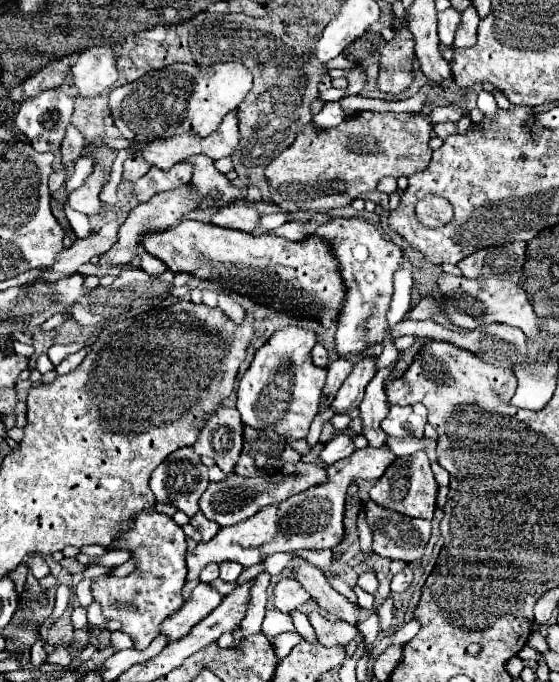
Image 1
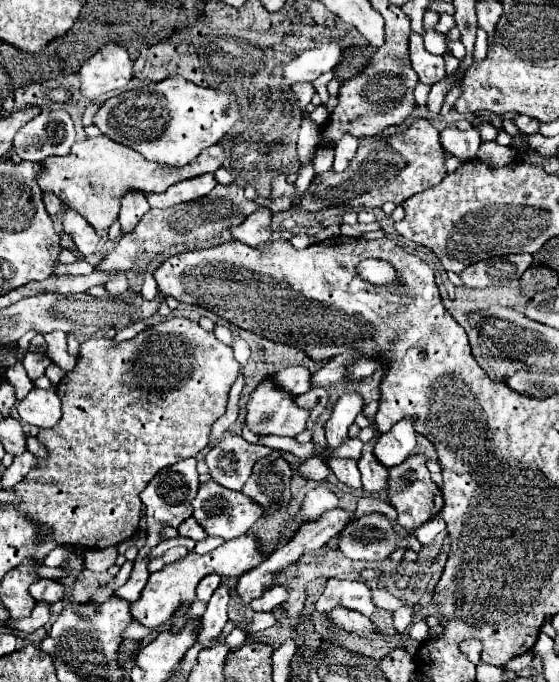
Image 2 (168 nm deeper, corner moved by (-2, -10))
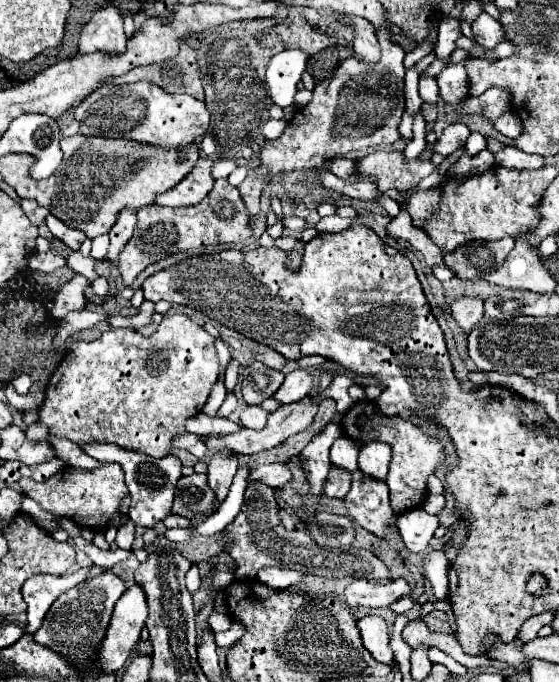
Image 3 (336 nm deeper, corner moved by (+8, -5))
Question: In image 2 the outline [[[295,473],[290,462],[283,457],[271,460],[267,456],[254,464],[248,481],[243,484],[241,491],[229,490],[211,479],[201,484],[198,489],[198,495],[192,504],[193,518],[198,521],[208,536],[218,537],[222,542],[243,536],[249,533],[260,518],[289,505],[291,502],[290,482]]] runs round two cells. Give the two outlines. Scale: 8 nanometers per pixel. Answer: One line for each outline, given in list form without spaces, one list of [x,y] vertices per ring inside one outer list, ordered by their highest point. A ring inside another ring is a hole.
[[[268,456],[261,458],[254,464],[248,481],[243,484],[241,492],[263,506],[266,509],[265,515],[272,514],[275,510],[287,507],[291,502],[290,482],[295,473],[290,462],[287,462],[283,457],[276,460],[271,460]]]
[[[212,479],[200,485],[192,508],[193,518],[198,521],[198,524],[208,533],[208,536],[218,537],[222,542],[233,540],[233,538],[249,533],[250,529],[266,513],[266,509],[263,506],[246,496],[246,494],[243,494],[241,491],[224,488]]]

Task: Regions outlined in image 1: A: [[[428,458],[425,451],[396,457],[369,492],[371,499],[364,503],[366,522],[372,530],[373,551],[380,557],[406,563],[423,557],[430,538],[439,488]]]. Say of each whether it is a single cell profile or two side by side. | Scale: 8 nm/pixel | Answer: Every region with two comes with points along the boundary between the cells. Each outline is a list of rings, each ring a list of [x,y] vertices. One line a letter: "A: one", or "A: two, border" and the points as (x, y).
A: two, border (370, 499), (410, 517), (420, 517), (430, 521)

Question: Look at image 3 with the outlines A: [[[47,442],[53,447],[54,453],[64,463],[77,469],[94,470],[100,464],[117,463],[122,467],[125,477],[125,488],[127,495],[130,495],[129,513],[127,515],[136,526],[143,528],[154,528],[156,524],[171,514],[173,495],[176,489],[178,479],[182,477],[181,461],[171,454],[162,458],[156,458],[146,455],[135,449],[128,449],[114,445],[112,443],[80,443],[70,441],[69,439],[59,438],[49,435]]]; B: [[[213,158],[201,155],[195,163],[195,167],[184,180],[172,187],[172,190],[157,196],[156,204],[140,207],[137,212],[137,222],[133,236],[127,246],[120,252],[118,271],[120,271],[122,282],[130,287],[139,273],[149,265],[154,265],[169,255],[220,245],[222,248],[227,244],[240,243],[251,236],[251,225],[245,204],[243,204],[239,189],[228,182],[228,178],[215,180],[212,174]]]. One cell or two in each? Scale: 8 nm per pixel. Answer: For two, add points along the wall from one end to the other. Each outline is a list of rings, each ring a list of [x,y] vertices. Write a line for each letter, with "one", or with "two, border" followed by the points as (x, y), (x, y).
A: two, border (79, 444), (87, 454), (100, 463)
B: two, border (215, 180), (211, 189), (195, 205), (173, 207), (156, 204)

